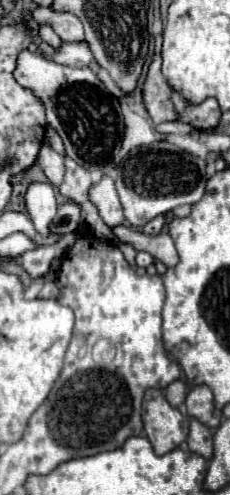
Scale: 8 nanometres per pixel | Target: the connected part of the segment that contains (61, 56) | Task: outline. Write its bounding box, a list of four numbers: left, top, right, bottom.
[38,41,94,67]

